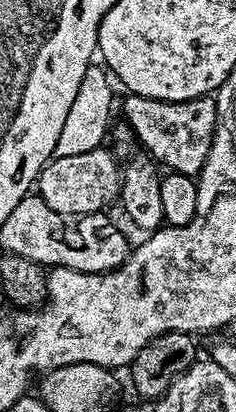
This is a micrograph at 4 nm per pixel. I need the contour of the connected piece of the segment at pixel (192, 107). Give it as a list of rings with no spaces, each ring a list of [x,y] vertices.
[[[127,94],[124,99],[122,121],[130,126],[138,145],[160,167],[177,174],[192,176],[198,176],[203,171],[209,148],[213,144],[215,129],[219,127],[214,97],[153,100],[149,96]]]

